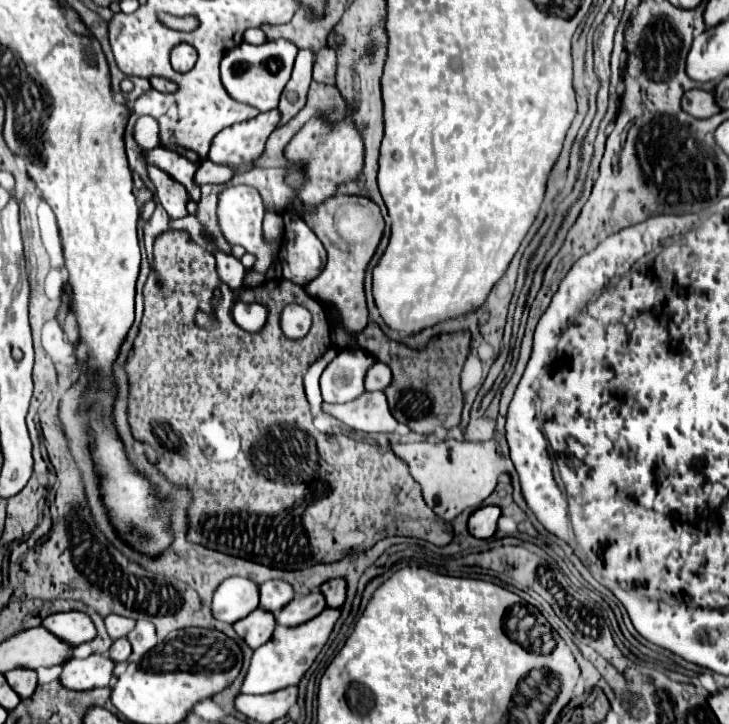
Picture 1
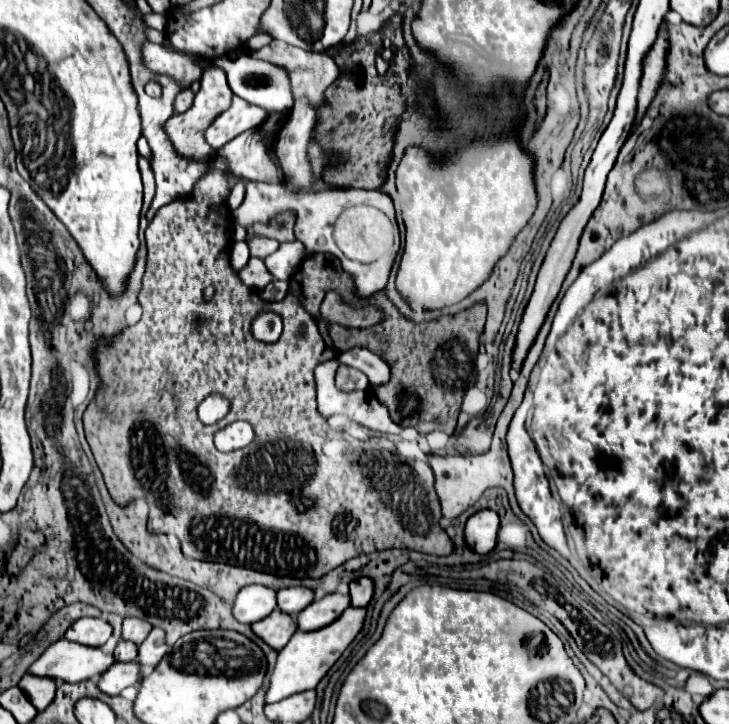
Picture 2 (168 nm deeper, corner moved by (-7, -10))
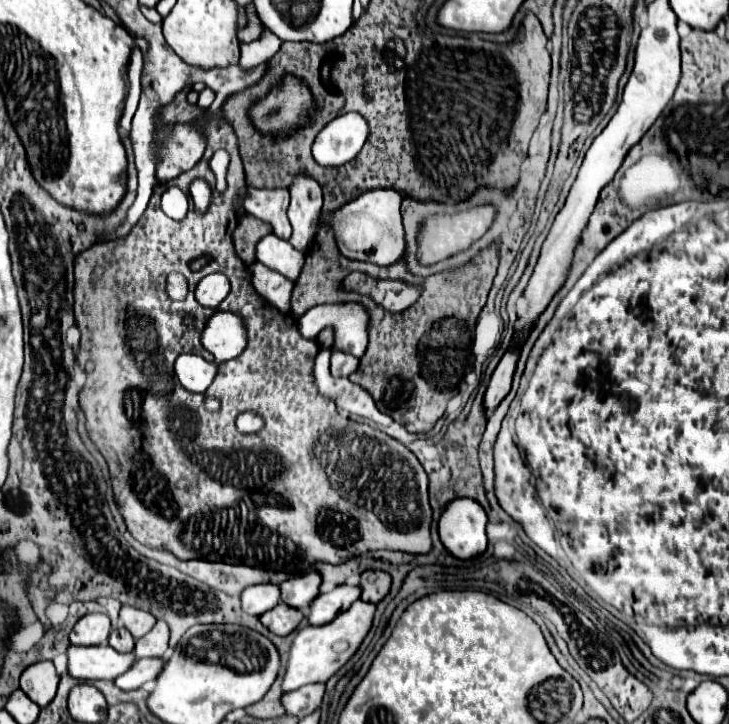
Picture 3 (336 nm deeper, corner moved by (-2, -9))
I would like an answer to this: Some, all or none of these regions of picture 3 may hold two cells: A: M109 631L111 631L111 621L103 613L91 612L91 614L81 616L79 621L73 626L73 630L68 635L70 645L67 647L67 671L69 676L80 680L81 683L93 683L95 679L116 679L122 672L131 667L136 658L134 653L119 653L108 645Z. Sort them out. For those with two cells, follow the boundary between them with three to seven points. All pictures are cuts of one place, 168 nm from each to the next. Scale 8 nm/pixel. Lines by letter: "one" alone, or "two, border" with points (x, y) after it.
A: two, border (70, 644), (89, 645), (107, 644)

